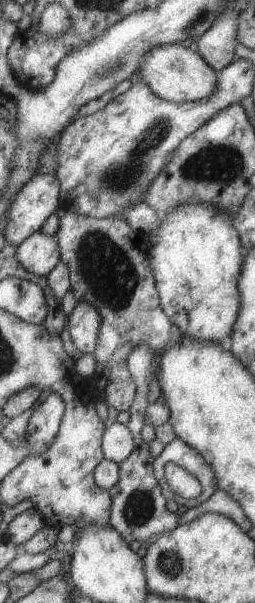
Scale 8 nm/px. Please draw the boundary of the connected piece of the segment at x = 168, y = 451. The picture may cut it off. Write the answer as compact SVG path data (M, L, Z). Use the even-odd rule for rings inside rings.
M174 437L168 444L163 446L162 452L153 460L153 473L161 493L166 500L174 500L179 506L192 508L204 502L216 489L217 482L212 467L198 454L197 450L184 444L178 437ZM167 462L173 462L189 472L201 484L201 493L193 499L183 499L174 494L166 482L163 466Z

